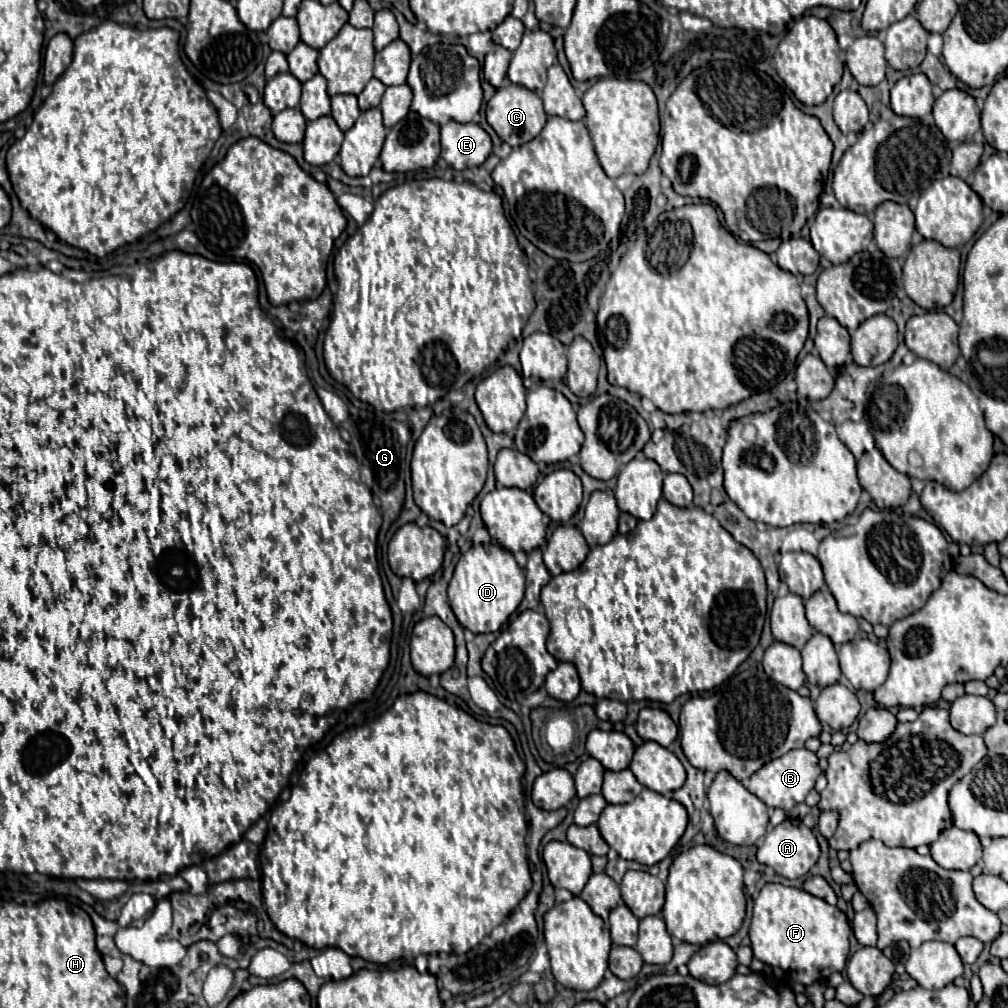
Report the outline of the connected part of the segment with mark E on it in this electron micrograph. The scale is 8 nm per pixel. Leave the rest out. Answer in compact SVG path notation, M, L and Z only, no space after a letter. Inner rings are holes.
M449 121L441 127L441 157L457 171L467 167L479 167L491 155L491 137L477 123L455 123Z

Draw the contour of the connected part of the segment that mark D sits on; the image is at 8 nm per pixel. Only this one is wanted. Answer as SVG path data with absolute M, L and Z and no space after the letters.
M499 545L471 547L461 555L449 583L449 605L457 621L473 633L495 633L519 607L525 595L525 575L513 555Z

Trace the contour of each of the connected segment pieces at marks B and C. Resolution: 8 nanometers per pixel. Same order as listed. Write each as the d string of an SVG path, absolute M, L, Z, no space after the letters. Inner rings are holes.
M793 749L789 753L785 753L779 759L773 759L769 763L765 763L765 767L761 767L761 771L753 773L747 781L745 787L757 795L767 807L773 809L793 809L795 805L803 803L807 793L815 787L817 777L821 775L821 767L819 767L819 759L815 753L811 753L809 749Z
M509 85L505 89L499 89L487 103L487 123L495 129L501 141L515 149L529 143L541 133L541 129L547 123L547 113L543 111L541 97L535 91L529 91L519 85Z

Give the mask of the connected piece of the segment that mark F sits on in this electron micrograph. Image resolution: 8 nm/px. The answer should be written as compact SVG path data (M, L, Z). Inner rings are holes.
M767 883L755 899L749 927L753 957L765 965L779 967L805 987L827 979L835 971L843 971L849 957L849 937L851 927L845 913L803 889Z

